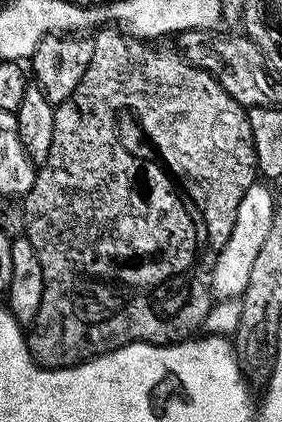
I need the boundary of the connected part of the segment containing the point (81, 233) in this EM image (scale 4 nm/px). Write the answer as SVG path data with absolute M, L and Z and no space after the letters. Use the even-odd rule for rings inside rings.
M106 27L97 34L94 42L94 54L90 60L90 69L84 75L84 79L81 84L78 85L73 96L69 100L65 101L63 105L57 106L54 111L54 135L53 143L50 148L50 159L48 164L45 166L46 169L41 170L40 175L35 176L34 186L30 189L30 192L25 194L24 197L24 208L26 211L26 232L25 237L27 237L32 243L32 247L36 251L36 255L40 259L40 267L44 271L44 299L40 305L40 311L32 328L29 330L27 336L27 345L30 349L30 353L33 354L34 360L38 362L43 368L70 368L73 365L82 364L88 360L94 360L106 353L111 353L120 348L120 343L125 343L125 345L132 345L132 339L137 339L138 342L142 342L145 345L176 345L180 341L184 341L195 336L194 333L198 328L201 327L202 321L207 320L208 314L212 309L212 293L194 293L194 284L203 280L204 275L202 273L209 274L213 270L214 264L218 261L218 256L220 251L228 243L228 239L232 235L234 230L234 224L236 223L236 215L238 214L238 208L240 203L244 199L244 195L248 191L248 187L252 187L256 183L256 170L258 167L258 160L254 154L254 136L252 135L252 127L250 126L250 115L246 109L244 109L240 103L232 103L232 99L226 99L224 91L220 91L220 87L216 87L217 79L210 74L208 71L204 71L200 66L193 66L192 63L185 60L183 54L173 49L172 46L166 45L170 43L155 43L150 39L143 39L139 45L134 43L134 37L130 36L129 33L125 31L119 31L114 27ZM174 175L198 175L198 191L200 191L200 207L206 215L206 221L208 221L208 229L210 229L210 239L212 243L208 243L204 237L202 237L202 231L198 229L198 225L192 225L190 219L186 217L184 209L180 207L180 203L176 201L174 197ZM146 181L154 181L154 189L150 189L150 185ZM134 197L139 197L142 201L154 201L154 205L138 205L138 201Z

